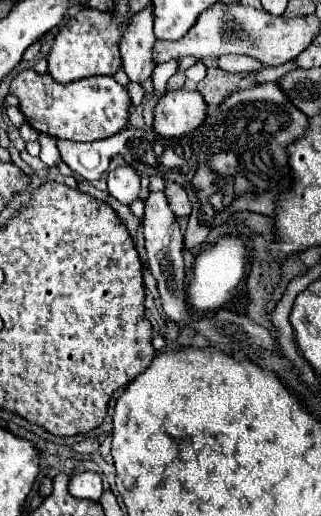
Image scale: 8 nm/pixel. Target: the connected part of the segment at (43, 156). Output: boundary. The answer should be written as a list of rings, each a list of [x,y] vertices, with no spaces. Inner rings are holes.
[[[38,137],[38,141],[40,141],[40,145],[42,145],[42,151],[40,151],[40,161],[42,163],[46,163],[48,167],[56,167],[56,163],[58,163],[58,147],[56,147],[56,141],[52,139],[52,137]]]

